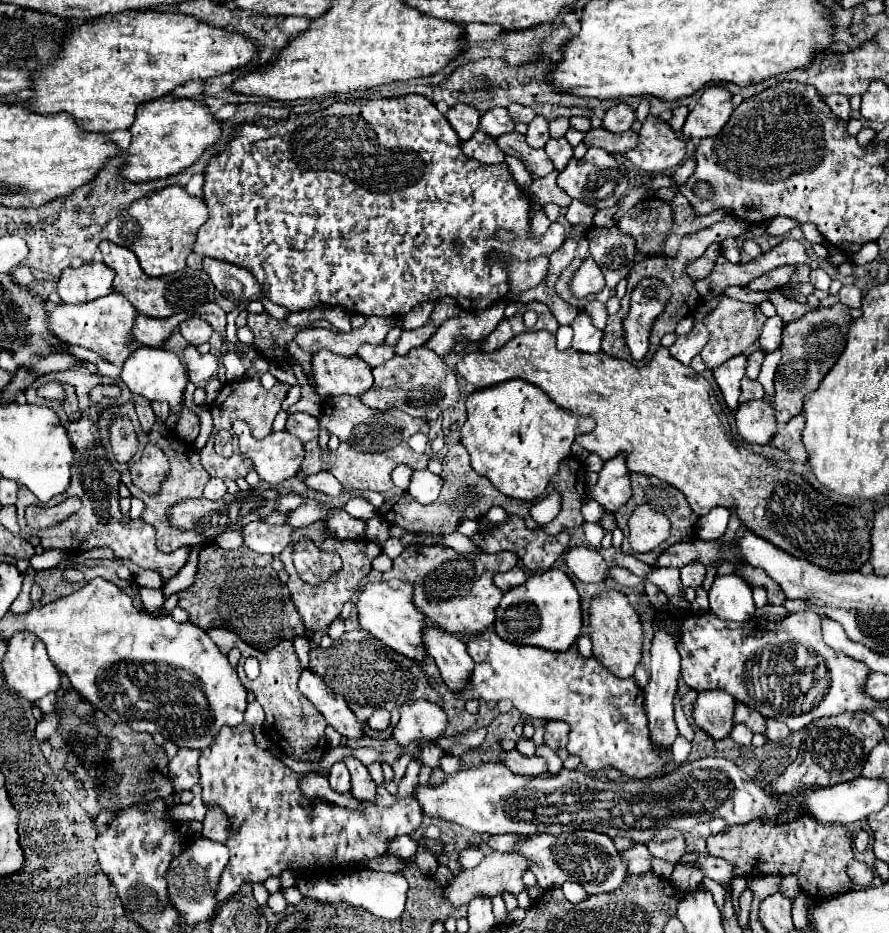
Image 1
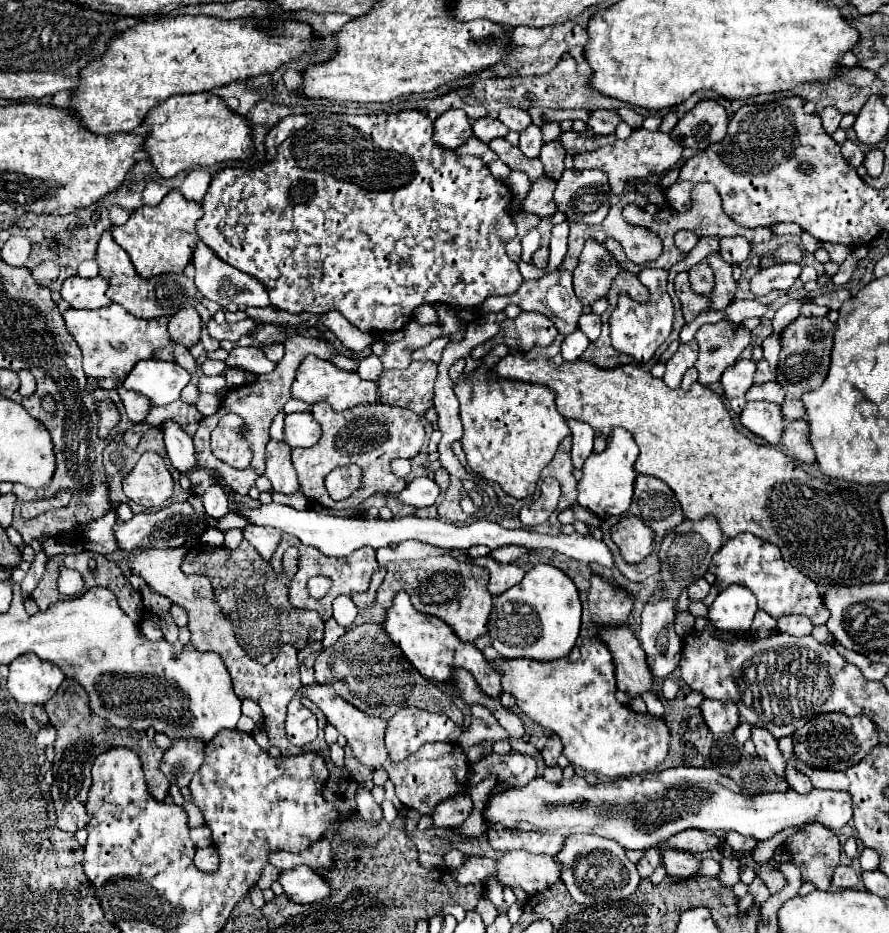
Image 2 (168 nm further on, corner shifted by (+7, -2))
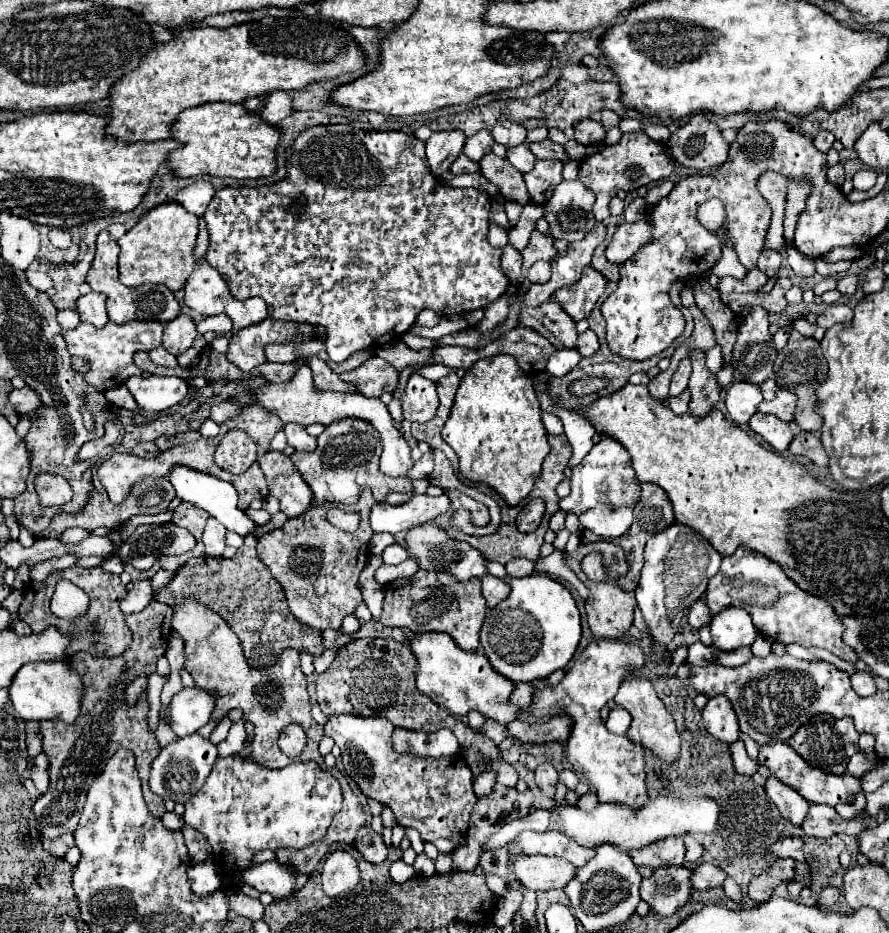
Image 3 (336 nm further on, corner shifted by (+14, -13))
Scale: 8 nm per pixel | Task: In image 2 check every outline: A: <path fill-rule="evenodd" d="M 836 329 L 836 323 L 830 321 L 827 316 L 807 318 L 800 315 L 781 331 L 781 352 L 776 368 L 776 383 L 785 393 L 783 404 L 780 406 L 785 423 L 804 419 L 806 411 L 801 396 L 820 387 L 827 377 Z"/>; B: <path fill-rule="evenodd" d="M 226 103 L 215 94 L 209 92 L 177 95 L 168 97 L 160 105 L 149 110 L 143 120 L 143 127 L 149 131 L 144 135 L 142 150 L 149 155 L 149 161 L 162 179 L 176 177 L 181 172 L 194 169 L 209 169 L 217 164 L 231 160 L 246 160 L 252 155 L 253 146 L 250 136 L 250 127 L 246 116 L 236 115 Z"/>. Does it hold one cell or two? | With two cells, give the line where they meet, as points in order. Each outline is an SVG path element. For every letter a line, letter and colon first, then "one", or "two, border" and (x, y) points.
A: one
B: one

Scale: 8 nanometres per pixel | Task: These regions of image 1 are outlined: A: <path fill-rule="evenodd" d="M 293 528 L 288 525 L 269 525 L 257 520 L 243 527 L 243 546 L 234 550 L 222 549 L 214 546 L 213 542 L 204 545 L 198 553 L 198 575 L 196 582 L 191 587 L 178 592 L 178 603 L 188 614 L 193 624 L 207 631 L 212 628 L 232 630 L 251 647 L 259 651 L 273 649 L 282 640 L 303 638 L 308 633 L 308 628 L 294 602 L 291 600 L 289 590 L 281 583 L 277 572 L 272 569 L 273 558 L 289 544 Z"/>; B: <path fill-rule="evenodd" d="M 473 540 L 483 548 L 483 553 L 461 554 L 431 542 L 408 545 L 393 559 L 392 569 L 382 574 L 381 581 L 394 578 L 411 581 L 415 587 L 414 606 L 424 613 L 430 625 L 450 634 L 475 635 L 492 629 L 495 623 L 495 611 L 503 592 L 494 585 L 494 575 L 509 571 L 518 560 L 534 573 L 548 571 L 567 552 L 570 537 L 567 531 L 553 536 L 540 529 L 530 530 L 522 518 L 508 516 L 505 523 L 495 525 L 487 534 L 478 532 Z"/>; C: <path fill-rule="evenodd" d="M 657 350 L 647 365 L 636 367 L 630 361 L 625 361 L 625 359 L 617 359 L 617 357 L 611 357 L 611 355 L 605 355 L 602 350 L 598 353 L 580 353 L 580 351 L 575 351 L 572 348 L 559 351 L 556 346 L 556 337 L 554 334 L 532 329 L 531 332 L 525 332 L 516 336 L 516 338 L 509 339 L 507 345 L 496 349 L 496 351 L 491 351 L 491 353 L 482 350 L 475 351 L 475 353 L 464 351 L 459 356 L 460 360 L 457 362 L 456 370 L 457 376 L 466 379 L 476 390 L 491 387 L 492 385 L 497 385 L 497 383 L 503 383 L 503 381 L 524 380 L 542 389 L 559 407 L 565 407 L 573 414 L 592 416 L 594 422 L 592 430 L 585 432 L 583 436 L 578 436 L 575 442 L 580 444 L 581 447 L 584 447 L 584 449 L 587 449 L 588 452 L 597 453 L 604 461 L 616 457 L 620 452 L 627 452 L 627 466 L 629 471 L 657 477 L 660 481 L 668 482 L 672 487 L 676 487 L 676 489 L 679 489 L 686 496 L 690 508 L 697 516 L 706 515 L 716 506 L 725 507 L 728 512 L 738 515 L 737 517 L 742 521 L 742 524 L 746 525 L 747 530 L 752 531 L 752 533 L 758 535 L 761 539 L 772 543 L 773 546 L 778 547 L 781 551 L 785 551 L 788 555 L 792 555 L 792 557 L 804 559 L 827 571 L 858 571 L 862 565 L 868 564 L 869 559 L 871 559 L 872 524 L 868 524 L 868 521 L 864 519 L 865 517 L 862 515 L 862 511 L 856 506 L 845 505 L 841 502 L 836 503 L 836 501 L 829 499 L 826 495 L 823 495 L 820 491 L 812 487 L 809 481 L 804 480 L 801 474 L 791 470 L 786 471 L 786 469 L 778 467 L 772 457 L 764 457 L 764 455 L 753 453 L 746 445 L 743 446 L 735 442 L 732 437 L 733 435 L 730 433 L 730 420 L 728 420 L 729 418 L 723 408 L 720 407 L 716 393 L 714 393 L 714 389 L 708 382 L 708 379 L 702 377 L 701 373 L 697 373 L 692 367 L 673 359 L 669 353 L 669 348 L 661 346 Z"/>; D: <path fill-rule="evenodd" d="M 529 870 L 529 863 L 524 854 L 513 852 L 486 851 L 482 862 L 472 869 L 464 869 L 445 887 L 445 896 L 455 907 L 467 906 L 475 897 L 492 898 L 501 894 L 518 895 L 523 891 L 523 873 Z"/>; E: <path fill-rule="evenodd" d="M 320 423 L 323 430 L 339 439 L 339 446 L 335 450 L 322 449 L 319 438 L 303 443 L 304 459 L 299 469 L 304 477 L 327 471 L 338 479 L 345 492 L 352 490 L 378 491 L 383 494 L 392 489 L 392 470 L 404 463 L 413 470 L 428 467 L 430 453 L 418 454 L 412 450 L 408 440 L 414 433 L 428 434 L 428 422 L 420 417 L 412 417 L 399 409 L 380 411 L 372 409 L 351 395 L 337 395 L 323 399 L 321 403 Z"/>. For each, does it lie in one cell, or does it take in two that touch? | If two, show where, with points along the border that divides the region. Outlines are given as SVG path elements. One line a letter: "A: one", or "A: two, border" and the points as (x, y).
A: two, border (243, 546), (256, 552), (270, 554), (273, 557)
B: two, border (483, 552), (494, 553), (501, 550), (510, 550), (519, 559)
C: one
D: one
E: one

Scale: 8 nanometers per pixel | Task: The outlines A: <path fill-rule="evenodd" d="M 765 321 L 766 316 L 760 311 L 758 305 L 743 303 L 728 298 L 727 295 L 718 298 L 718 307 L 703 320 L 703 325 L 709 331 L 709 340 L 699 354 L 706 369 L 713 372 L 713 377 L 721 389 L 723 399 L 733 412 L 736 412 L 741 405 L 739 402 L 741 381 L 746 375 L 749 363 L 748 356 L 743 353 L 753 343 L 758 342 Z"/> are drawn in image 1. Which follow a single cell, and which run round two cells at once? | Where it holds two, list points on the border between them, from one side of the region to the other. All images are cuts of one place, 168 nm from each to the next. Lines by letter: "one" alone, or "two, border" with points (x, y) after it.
A: two, border (742, 354), (731, 356), (713, 372)

